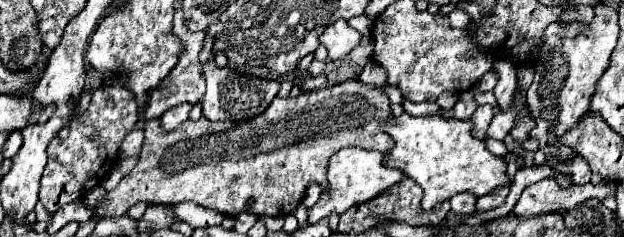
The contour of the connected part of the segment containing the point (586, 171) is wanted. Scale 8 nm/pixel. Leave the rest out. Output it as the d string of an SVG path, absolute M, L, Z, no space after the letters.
M547 155L547 165L553 171L571 177L571 183L575 185L585 185L591 179L591 169L587 161L583 161L579 155L575 155L573 159L559 159L559 157Z

